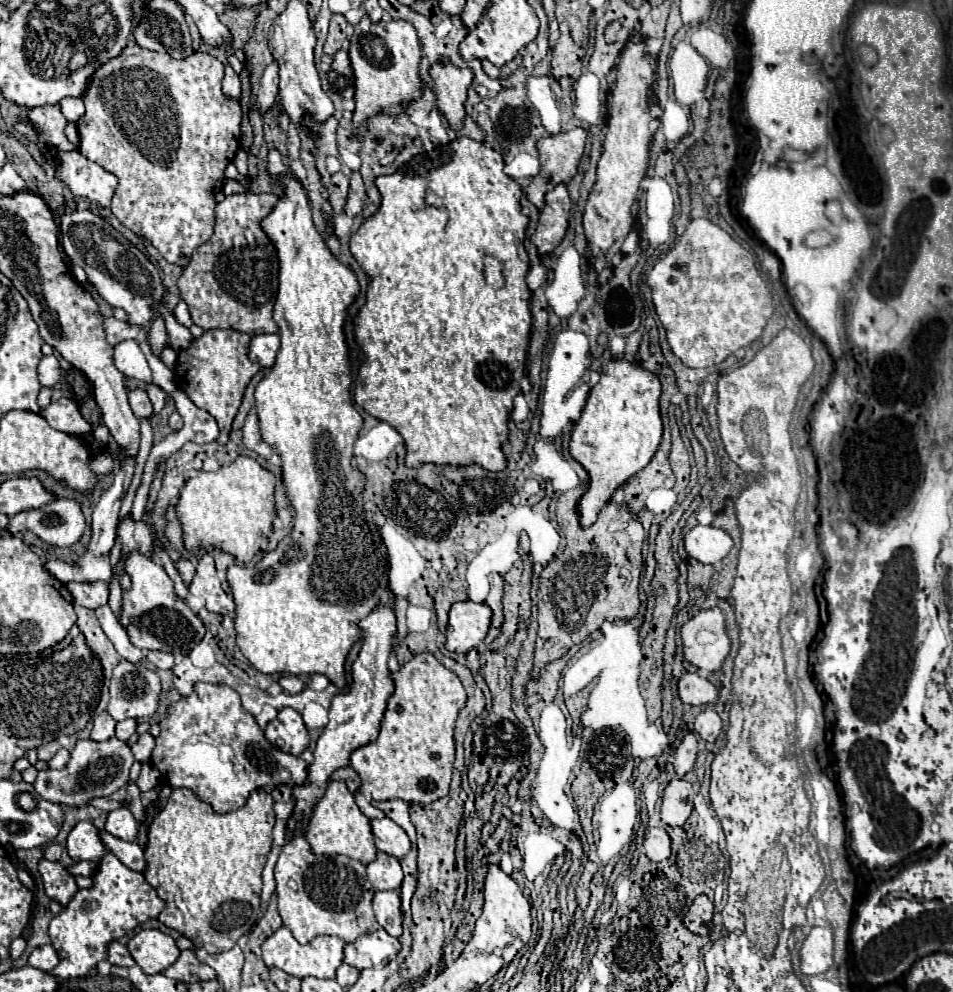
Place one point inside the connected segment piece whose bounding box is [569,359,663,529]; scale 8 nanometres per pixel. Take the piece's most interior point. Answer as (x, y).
(620, 429)

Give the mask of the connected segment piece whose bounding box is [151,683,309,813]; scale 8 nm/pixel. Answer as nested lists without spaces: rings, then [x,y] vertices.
[[[195,683],[189,697],[169,703],[167,715],[159,721],[159,725],[161,735],[157,737],[157,745],[151,753],[151,763],[161,771],[163,781],[167,781],[171,787],[191,789],[201,801],[209,803],[215,813],[231,813],[241,809],[251,791],[267,785],[309,785],[309,763],[271,745],[255,717],[243,709],[239,693],[227,685]]]

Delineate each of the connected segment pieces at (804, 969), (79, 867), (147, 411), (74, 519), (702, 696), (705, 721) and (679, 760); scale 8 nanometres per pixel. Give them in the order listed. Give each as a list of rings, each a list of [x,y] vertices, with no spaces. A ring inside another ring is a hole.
[[[813,927],[799,951],[801,973],[825,973],[833,963],[833,933],[831,927]]]
[[[79,861],[79,863],[75,863],[73,867],[69,867],[69,871],[71,871],[73,875],[93,877],[95,871],[97,871],[97,865],[99,865],[99,863],[93,863],[93,861]]]
[[[131,389],[131,391],[127,393],[127,397],[129,397],[129,407],[131,407],[131,411],[133,411],[139,419],[149,417],[149,415],[153,413],[151,401],[149,401],[149,397],[147,397],[147,393],[145,393],[143,389]]]
[[[57,499],[41,509],[31,509],[9,517],[9,527],[13,535],[29,529],[37,533],[45,543],[55,547],[71,547],[77,543],[85,531],[85,519],[81,507],[69,499]]]
[[[685,673],[679,679],[679,697],[685,705],[707,705],[717,699],[717,689],[697,673]]]
[[[707,707],[695,717],[695,731],[701,735],[701,739],[713,743],[721,733],[721,717],[711,707]]]
[[[687,733],[681,741],[681,745],[677,747],[675,761],[673,761],[673,767],[675,767],[679,777],[683,777],[687,771],[693,769],[695,757],[697,757],[697,739],[693,733]]]

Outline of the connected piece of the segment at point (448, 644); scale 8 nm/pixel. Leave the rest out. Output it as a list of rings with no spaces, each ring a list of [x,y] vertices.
[[[463,601],[451,605],[449,625],[445,633],[445,649],[453,653],[467,653],[485,639],[489,623],[491,609],[485,603]]]

